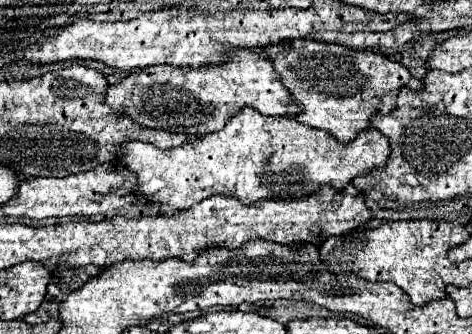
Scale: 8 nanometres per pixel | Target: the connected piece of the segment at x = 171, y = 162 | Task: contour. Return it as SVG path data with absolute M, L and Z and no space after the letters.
M245 107L233 115L221 131L197 137L197 141L185 141L173 149L157 149L155 145L127 141L119 145L115 159L123 163L131 173L137 175L137 187L133 193L145 201L157 205L169 205L173 209L189 209L195 203L221 193L237 197L243 203L255 203L261 199L291 199L315 193L321 185L333 185L335 189L345 189L359 173L369 173L375 167L383 167L389 157L389 141L377 129L361 131L351 143L341 143L329 133L315 131L307 125L299 125L293 117L269 117L259 111Z

